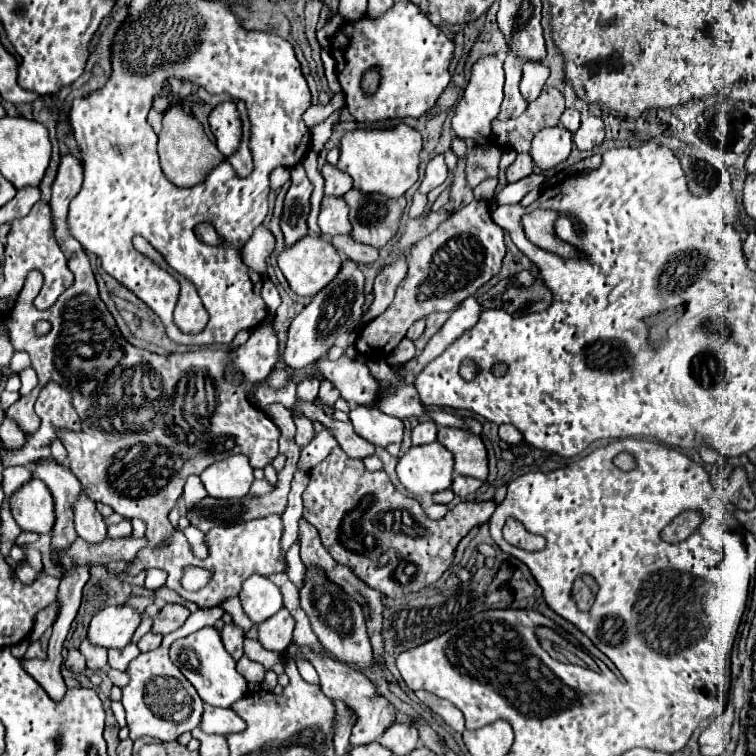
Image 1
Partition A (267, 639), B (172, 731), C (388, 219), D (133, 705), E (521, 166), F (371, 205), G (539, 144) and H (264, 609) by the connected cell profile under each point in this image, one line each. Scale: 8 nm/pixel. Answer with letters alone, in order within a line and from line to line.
A
B D
C F
E
G
H

